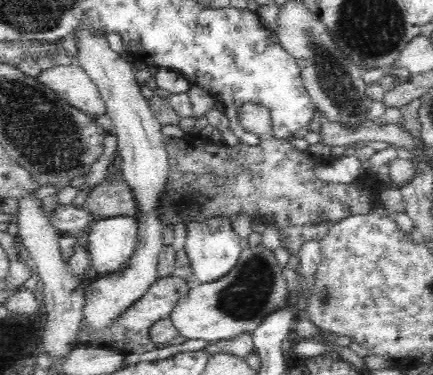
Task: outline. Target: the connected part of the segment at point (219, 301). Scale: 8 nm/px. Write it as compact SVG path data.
M262 243L258 246L248 245L240 254L236 266L228 272L224 278L210 284L197 284L180 300L176 309L172 312L173 326L182 337L190 340L206 340L216 343L226 340L237 340L241 335L253 335L253 333L267 320L279 311L284 311L288 306L291 290L284 279L282 268L278 266L275 253Z

